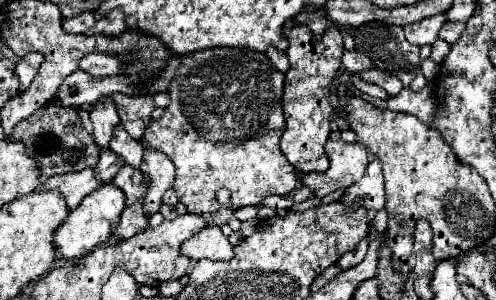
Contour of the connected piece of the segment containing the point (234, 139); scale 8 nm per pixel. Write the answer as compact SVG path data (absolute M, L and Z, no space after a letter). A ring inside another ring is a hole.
M214 47L182 57L182 65L168 89L172 103L158 121L152 121L146 127L140 143L172 159L176 165L176 181L172 189L190 213L204 215L222 209L216 199L216 191L222 187L230 191L230 205L236 209L258 205L266 195L288 195L296 189L296 169L292 169L278 147L284 129L284 113L280 105L282 83L284 73L274 69L264 53L250 49Z

